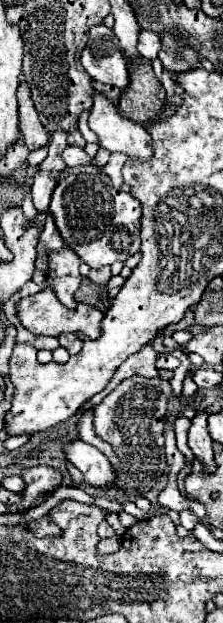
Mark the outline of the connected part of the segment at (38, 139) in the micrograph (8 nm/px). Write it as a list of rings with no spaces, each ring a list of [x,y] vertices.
[[[25,81],[19,83],[17,99],[19,99],[19,129],[21,129],[21,139],[23,139],[25,147],[29,151],[45,147],[49,141],[49,133],[37,117],[37,111],[33,107],[33,101],[29,95],[29,85]]]

